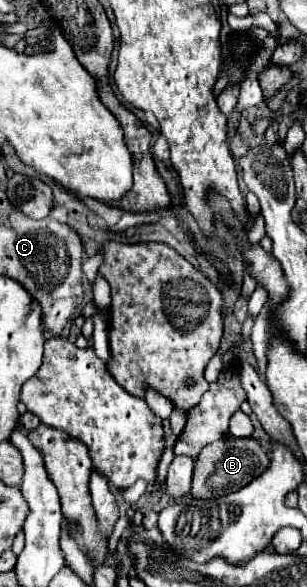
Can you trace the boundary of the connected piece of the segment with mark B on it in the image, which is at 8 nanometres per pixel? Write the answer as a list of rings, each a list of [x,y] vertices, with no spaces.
[[[230,434],[220,438],[220,442],[212,442],[204,446],[200,456],[196,458],[196,468],[194,468],[194,480],[192,480],[192,496],[210,500],[210,498],[220,498],[228,492],[236,492],[254,478],[258,478],[270,462],[270,454],[264,446],[260,446],[258,440],[252,436],[248,438],[232,438]]]

